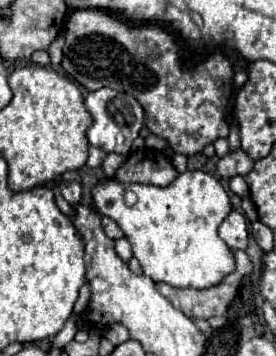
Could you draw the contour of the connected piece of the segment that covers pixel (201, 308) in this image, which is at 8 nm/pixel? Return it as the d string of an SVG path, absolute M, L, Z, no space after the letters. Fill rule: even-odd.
M233 251L237 269L227 275L219 285L207 289L177 289L167 283L157 283L157 291L167 297L175 309L183 311L187 317L209 319L213 315L223 315L233 301L237 287L245 275L253 271L253 265L245 251Z

